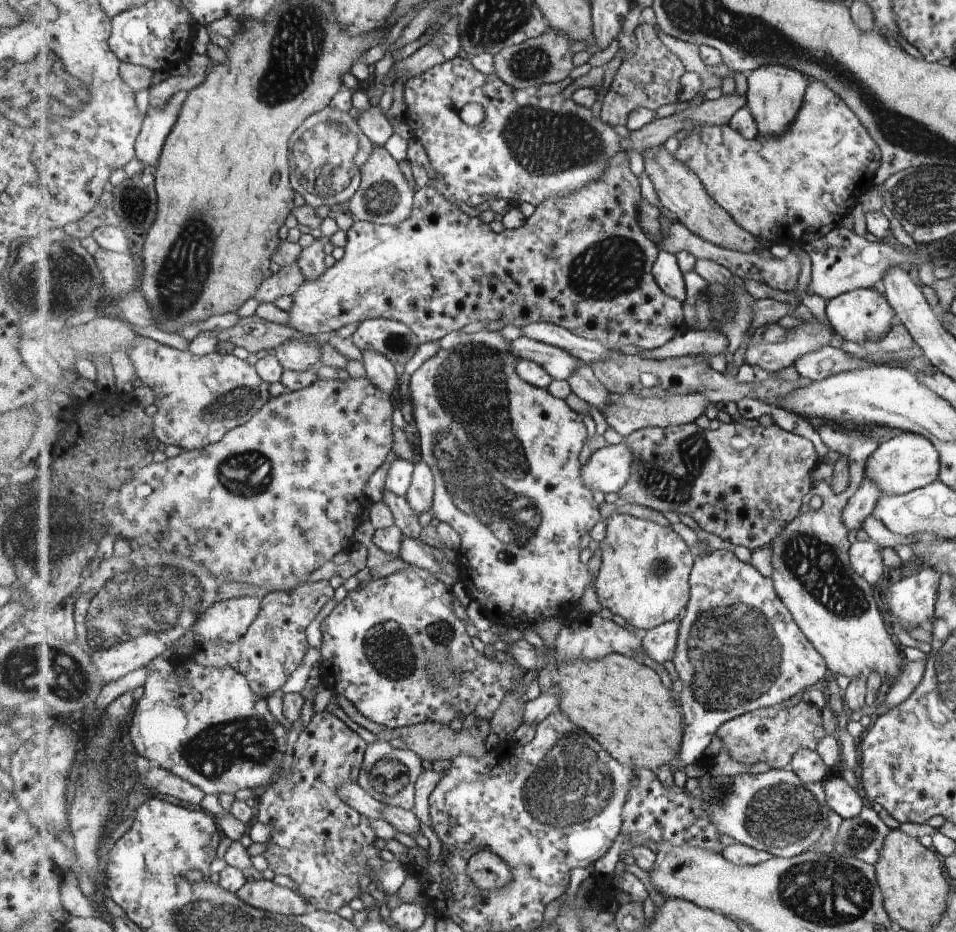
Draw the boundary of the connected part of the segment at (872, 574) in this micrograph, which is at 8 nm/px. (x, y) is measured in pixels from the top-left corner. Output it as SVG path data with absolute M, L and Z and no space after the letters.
M880 540L855 541L850 545L850 561L855 569L869 584L877 584L883 578L883 556Z

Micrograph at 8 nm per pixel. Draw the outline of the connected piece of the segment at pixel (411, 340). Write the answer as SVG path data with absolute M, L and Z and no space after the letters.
M384 318L364 320L352 339L362 351L381 353L403 365L417 354L423 343L407 323Z

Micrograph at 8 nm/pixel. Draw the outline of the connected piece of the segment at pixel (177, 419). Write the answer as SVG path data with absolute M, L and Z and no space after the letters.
M139 335L128 351L128 356L136 368L136 376L157 396L155 405L158 412L153 416L156 420L154 434L166 446L172 444L185 451L194 451L218 443L230 430L249 422L273 398L270 393L272 383L258 373L256 365L232 353L223 355L215 350L199 356Z

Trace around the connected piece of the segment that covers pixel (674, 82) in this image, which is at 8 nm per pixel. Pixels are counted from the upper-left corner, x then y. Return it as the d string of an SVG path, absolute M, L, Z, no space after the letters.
M642 23L636 28L638 50L623 60L621 67L613 74L612 85L604 98L600 117L603 122L614 125L630 125L631 115L639 107L657 111L659 107L677 104L682 92L682 76L686 74L682 58L676 56L661 42L657 28Z

